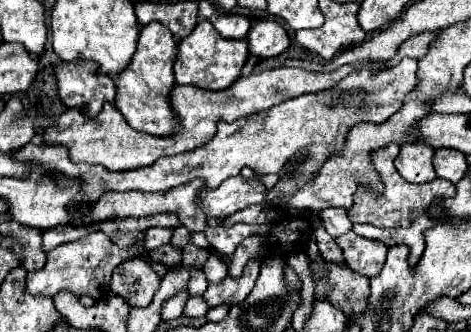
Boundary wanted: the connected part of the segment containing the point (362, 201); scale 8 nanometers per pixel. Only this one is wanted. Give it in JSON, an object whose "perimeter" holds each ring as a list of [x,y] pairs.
{"perimeter":[[[389,145],[385,149],[377,149],[371,153],[371,161],[379,173],[379,179],[383,183],[383,191],[377,193],[373,189],[361,185],[355,193],[353,207],[347,211],[351,223],[371,223],[377,227],[409,227],[415,217],[423,215],[431,207],[435,197],[441,197],[441,195],[453,197],[455,195],[455,185],[449,183],[447,179],[433,179],[425,185],[415,185],[415,183],[405,181],[393,165],[397,153],[399,153],[397,145]]]}

